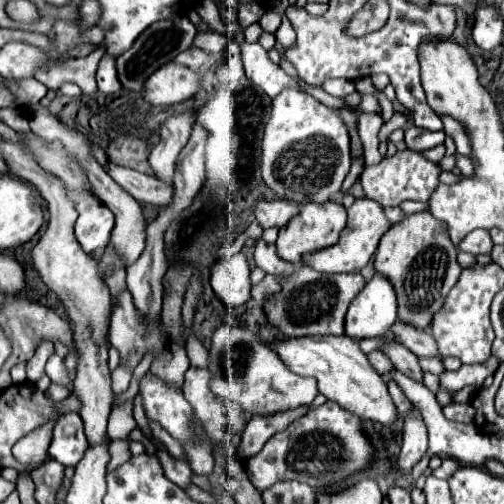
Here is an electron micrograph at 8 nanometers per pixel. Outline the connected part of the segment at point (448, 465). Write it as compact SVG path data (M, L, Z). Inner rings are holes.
M445 458L443 464L441 464L439 468L433 470L433 476L435 476L435 478L449 478L457 468L459 468L457 460L453 460L453 458Z

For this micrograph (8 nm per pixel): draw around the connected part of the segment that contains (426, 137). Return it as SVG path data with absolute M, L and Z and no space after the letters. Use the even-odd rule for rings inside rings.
M409 126L405 132L407 150L413 150L413 152L431 150L437 144L441 144L443 140L445 140L443 132L427 132L427 130L419 130L417 126Z

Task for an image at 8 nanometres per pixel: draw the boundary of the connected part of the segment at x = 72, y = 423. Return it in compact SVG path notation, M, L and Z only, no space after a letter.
M63 414L63 418L59 418L55 424L49 454L63 466L75 466L83 458L87 446L89 442L83 434L83 420L79 418L79 414Z

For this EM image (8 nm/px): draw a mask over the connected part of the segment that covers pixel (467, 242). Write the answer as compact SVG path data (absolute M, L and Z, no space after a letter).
M473 230L465 236L465 240L459 244L459 250L471 252L471 254L491 254L493 240L487 230Z

